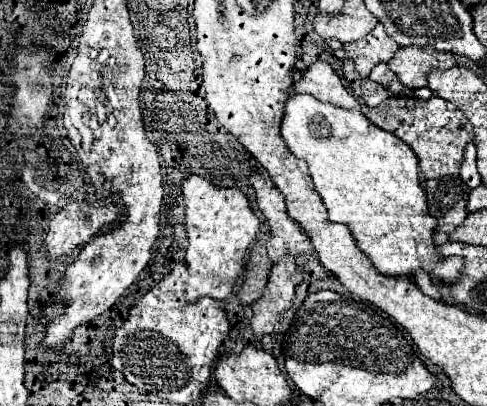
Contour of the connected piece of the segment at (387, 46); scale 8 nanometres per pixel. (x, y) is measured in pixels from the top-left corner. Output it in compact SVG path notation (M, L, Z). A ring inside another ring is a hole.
M377 23L377 27L369 35L365 35L359 41L347 43L343 49L353 59L357 73L361 77L369 77L371 69L377 63L387 63L397 53L399 45L385 33L383 25Z

